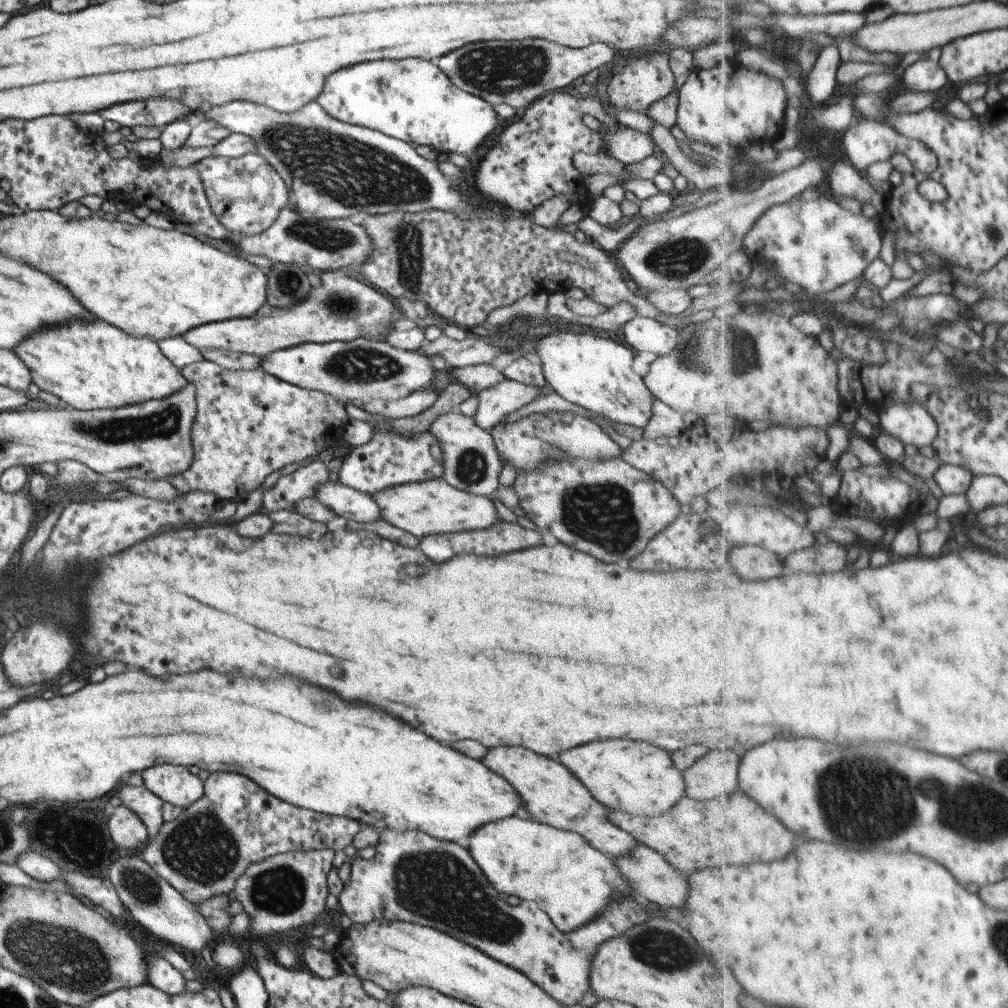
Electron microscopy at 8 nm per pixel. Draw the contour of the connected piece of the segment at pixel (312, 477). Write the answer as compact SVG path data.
M311 460L288 475L281 475L264 494L261 509L265 512L287 509L292 511L295 501L314 497L317 485L322 485L327 478L325 463Z

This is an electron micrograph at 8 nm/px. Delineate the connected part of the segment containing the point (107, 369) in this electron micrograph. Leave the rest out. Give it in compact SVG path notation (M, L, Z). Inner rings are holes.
M71 318L59 326L43 326L33 336L27 336L27 340L21 340L13 348L13 354L25 364L34 389L50 392L58 400L63 400L65 404L80 411L114 409L148 400L159 400L187 384L179 369L163 356L156 340L151 337L127 336L117 328L103 324L101 320L91 320L87 324L83 320Z

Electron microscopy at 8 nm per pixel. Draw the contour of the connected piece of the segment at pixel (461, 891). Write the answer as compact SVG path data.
M379 832L378 841L375 847L375 853L372 858L363 859L355 855L352 860L349 874L347 876L347 882L342 884L341 891L337 894L336 899L338 900L338 911L345 917L349 923L359 923L367 924L371 920L375 919L385 919L390 921L407 921L410 923L420 924L429 928L437 928L441 932L464 942L465 944L472 945L477 950L480 950L485 956L492 958L493 960L505 962L507 966L511 966L513 970L517 972L523 972L523 976L527 976L533 984L536 984L543 992L546 992L553 1000L556 1000L560 1005L572 1005L578 1004L579 998L585 992L590 992L588 990L588 968L590 965L590 956L594 953L594 950L598 947L598 944L601 944L604 940L607 940L609 937L614 937L621 935L625 932L626 928L629 928L631 925L641 922L642 917L645 917L645 909L640 907L640 904L637 901L634 901L635 896L627 895L625 898L621 897L610 902L610 905L604 910L599 911L599 914L596 914L594 919L579 925L577 928L567 932L557 932L557 928L553 926L553 923L549 918L547 918L547 913L544 910L539 910L537 908L537 903L533 901L521 901L517 906L509 906L505 902L499 900L497 892L491 888L491 884L487 884L487 880L483 878L483 874L479 872L479 868L475 866L475 862L471 860L469 852L453 842L439 842L423 832Z

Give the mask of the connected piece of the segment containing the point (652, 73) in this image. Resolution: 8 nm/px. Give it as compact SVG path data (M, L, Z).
M661 52L646 53L627 60L606 85L607 102L615 110L645 112L653 102L665 98L675 88L674 76L668 67L668 56Z

